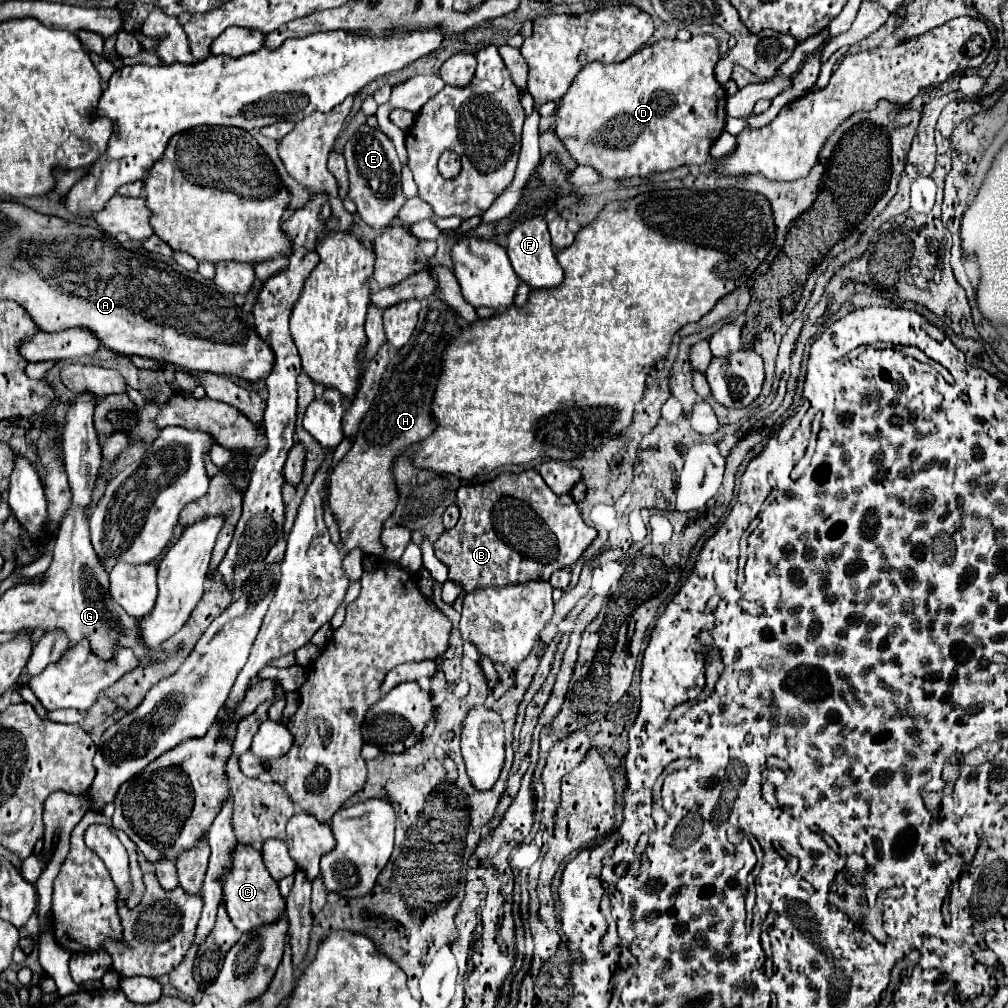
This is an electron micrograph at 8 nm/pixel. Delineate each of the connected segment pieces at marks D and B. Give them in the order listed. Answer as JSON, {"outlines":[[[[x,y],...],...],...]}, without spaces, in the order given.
{"outlines":[[[[700,34],[700,36],[692,36],[688,42],[680,42],[680,40],[658,40],[650,46],[644,46],[642,50],[638,50],[634,56],[616,62],[616,64],[608,64],[608,62],[590,62],[582,68],[582,72],[578,72],[578,76],[572,80],[568,92],[556,102],[556,114],[554,114],[554,134],[558,136],[558,140],[566,146],[566,150],[570,152],[570,156],[578,162],[578,164],[588,164],[592,166],[602,178],[610,178],[610,180],[626,180],[626,178],[648,178],[656,172],[668,172],[680,166],[700,166],[704,162],[710,160],[710,148],[716,142],[716,138],[722,134],[724,126],[726,126],[726,90],[722,84],[718,84],[716,76],[714,76],[714,66],[720,60],[720,52],[718,52],[718,42],[714,36],[710,34]]],[[[536,470],[502,472],[496,478],[460,486],[458,492],[460,520],[452,530],[446,530],[434,544],[434,554],[450,568],[448,578],[462,584],[466,592],[490,584],[514,584],[518,580],[548,580],[552,572],[572,566],[588,544],[596,538],[596,530],[584,524],[578,506],[570,494],[554,494]]]]}

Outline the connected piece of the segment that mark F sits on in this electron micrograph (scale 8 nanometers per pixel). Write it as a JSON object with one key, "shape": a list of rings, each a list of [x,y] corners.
{"shape":[[[530,216],[522,222],[518,222],[510,232],[508,232],[508,256],[514,266],[514,272],[522,282],[526,282],[530,288],[554,288],[564,280],[562,266],[556,260],[554,248],[550,244],[550,234],[548,234],[548,224],[544,216]]]}

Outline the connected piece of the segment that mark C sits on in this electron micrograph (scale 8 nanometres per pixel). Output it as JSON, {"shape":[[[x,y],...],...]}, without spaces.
{"shape":[[[240,842],[236,844],[232,852],[232,868],[220,876],[220,884],[222,884],[222,896],[224,896],[224,906],[228,910],[228,916],[232,918],[234,926],[242,932],[274,922],[278,920],[278,914],[284,914],[286,910],[286,902],[278,890],[276,880],[266,870],[262,862],[262,854],[252,846]]]}

